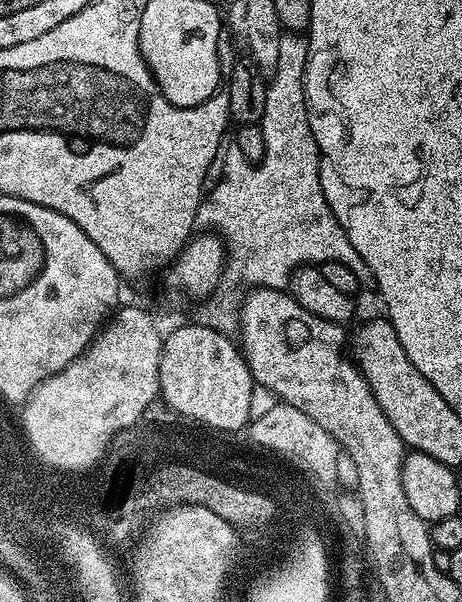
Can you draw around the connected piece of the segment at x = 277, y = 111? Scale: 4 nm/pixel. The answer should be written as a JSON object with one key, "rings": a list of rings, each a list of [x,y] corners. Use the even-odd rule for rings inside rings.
{"rings":[[[298,33],[283,34],[280,41],[280,61],[276,61],[276,69],[273,75],[269,76],[268,86],[266,89],[266,100],[264,101],[264,113],[262,114],[261,129],[264,133],[264,157],[261,163],[255,165],[247,161],[243,155],[232,153],[234,141],[231,136],[221,139],[220,146],[216,149],[213,161],[208,165],[208,172],[205,173],[203,190],[205,195],[202,204],[198,206],[197,226],[202,229],[209,229],[211,232],[217,233],[222,242],[226,244],[228,252],[228,275],[234,279],[239,279],[242,283],[250,283],[251,288],[267,287],[268,289],[276,289],[277,291],[289,288],[290,277],[300,267],[307,265],[321,265],[323,263],[339,263],[340,265],[348,265],[348,269],[352,269],[352,273],[356,273],[359,284],[363,288],[368,289],[374,287],[374,275],[368,269],[368,265],[364,261],[364,257],[360,257],[360,253],[356,253],[356,249],[352,249],[352,241],[348,241],[346,230],[340,225],[340,221],[336,221],[336,217],[332,213],[332,209],[328,205],[328,201],[324,197],[324,189],[320,185],[320,169],[318,168],[318,146],[312,137],[312,129],[308,125],[308,109],[306,108],[306,48],[307,40]]]}

